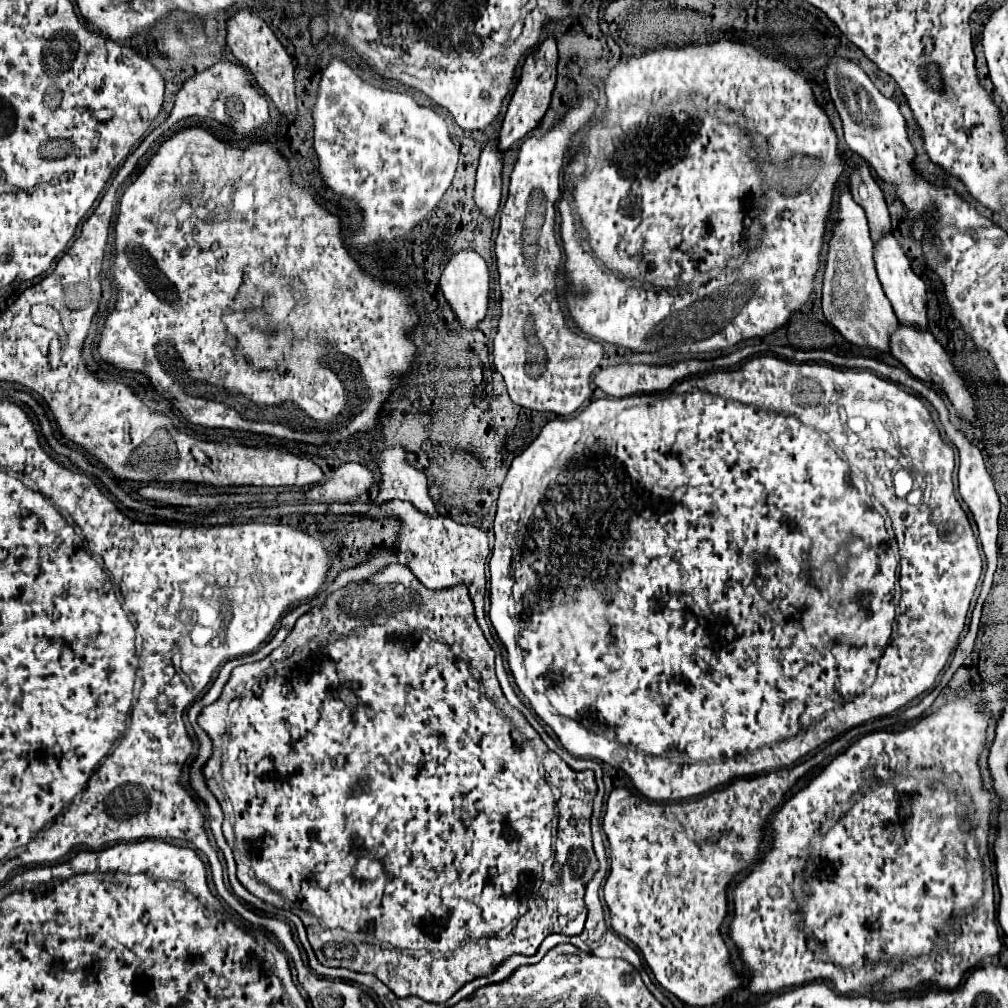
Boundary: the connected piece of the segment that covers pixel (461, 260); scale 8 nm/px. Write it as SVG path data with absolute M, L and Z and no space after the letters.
M463 249L463 251L457 251L451 255L447 265L443 267L439 287L441 287L447 303L455 311L457 319L461 319L461 325L473 327L475 323L479 323L485 317L487 301L489 301L489 271L487 271L485 259L479 253L475 253L473 249Z

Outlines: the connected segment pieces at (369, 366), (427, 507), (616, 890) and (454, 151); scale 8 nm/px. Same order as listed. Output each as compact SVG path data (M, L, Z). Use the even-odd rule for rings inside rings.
M191 127L175 133L159 147L159 151L143 169L143 173L123 193L117 225L115 225L115 249L117 249L117 259L115 259L113 275L119 289L117 305L115 311L105 321L105 331L99 341L99 353L105 361L109 361L119 369L145 373L151 379L153 387L159 389L165 395L165 399L173 401L173 407L179 409L183 417L195 425L251 431L251 433L271 435L279 439L295 439L295 441L315 443L315 445L321 445L325 441L349 439L355 431L367 431L375 425L381 405L387 401L391 389L399 381L397 377L405 377L411 373L415 345L407 339L407 331L411 331L413 325L417 323L417 313L413 309L413 301L409 293L397 289L391 283L371 279L361 271L361 267L341 245L339 219L327 213L323 207L319 207L313 201L311 193L291 183L287 161L269 143L255 143L249 149L241 151L225 145L223 141L215 139L209 131L199 127ZM235 298L242 298L241 310L245 311L234 312L235 321L230 325L221 317L225 311L231 309ZM281 332L289 334L288 350L276 347L276 337Z
M401 445L379 449L373 455L373 461L381 477L379 495L375 499L377 503L389 499L405 499L411 501L417 509L423 509L427 513L437 513L427 491L427 477L407 463L407 453Z
M829 751L817 753L811 761L795 765L793 769L737 778L735 783L721 791L673 805L647 803L645 799L629 793L625 787L615 787L611 791L603 817L603 831L609 839L611 851L611 867L605 883L605 901L611 911L611 927L637 945L661 987L687 1005L711 1005L731 989L739 987L741 979L733 973L727 945L719 935L719 925L727 915L725 889L733 875L759 861L761 827L777 803L775 797L781 797L801 775L819 765L819 759L827 755Z
M331 57L323 71L313 105L313 127L313 147L325 185L353 201L361 211L361 227L351 235L353 247L363 249L381 241L391 243L405 237L437 207L453 181L459 149L449 135L445 119L433 109L419 105L407 93L379 89L363 81L341 57Z

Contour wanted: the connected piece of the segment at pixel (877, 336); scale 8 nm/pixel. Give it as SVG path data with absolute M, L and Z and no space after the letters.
M845 187L837 197L837 213L833 221L833 231L827 247L825 277L823 277L823 313L825 319L853 345L875 347L889 351L889 331L893 331L899 321L893 313L889 299L885 297L877 271L873 267L873 241L869 237L867 217L861 205L851 197Z

